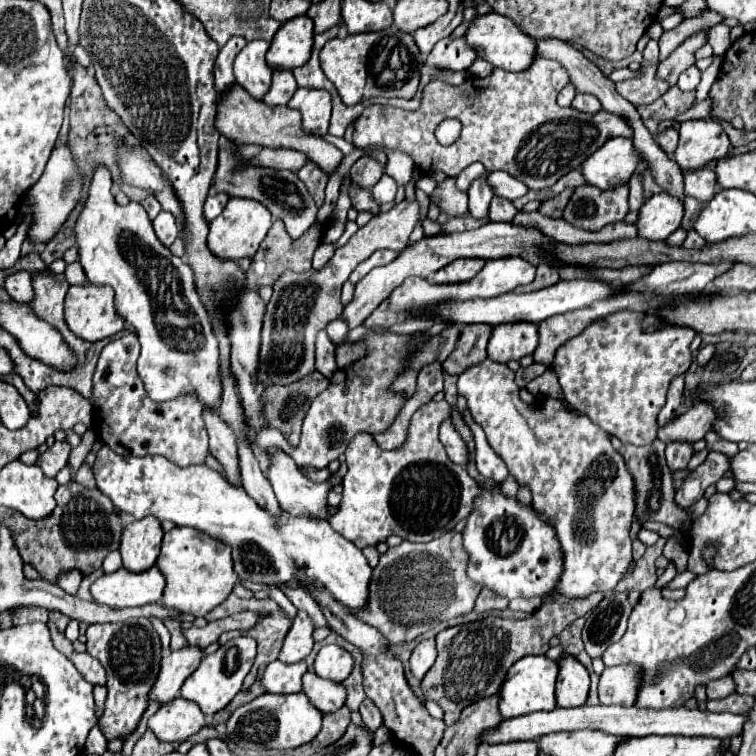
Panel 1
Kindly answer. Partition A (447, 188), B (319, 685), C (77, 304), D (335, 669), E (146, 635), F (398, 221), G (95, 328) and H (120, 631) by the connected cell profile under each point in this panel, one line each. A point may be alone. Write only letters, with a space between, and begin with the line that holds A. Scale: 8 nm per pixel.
A
B
C G
D
E H
F

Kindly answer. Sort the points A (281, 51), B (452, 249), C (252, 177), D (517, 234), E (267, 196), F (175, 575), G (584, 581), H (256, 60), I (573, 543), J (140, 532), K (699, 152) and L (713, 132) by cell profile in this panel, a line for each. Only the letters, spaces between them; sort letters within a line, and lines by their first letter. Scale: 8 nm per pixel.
A
B D
C E
F
G I
H
J
K L

